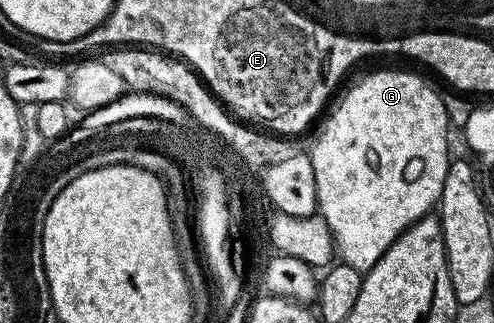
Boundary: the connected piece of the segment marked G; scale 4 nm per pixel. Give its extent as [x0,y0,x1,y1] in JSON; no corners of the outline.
[308,72,452,274]

